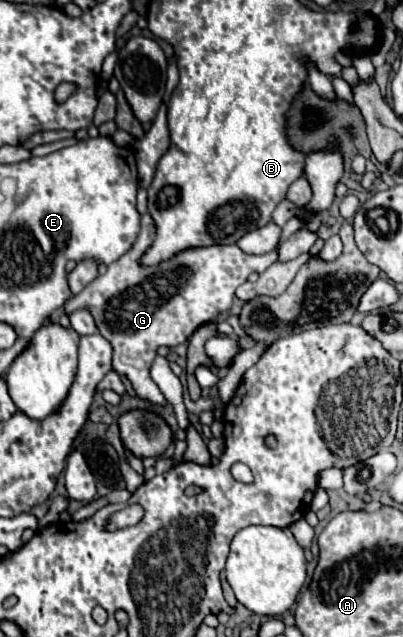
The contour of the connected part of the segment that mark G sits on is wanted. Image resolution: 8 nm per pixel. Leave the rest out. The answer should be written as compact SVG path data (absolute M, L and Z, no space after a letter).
M145 213L141 215L141 233L135 245L119 261L111 263L105 275L99 275L79 295L71 297L63 305L63 313L71 315L77 309L87 309L93 315L99 333L115 347L113 371L125 375L139 397L163 405L165 397L149 377L149 367L157 357L157 349L163 345L175 347L185 343L197 327L227 313L233 305L235 289L247 281L249 273L261 273L273 265L279 247L265 255L247 255L237 245L193 247L155 267L143 267L139 265L139 259L143 251L151 247L153 239L155 221Z

